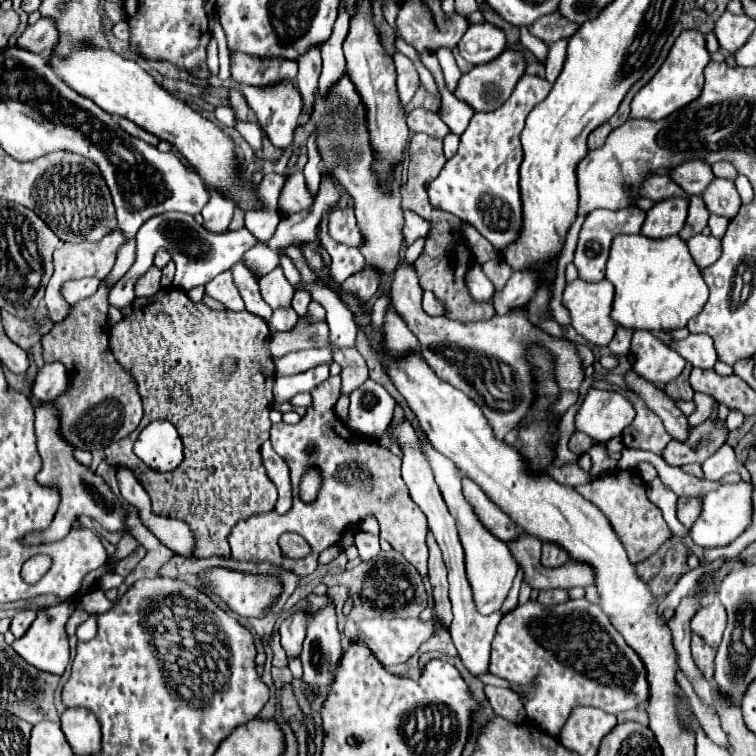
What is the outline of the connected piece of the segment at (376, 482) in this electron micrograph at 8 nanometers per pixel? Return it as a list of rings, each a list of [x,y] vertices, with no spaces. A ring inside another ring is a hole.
[[[328,377],[312,391],[314,403],[308,407],[308,413],[296,424],[284,422],[272,425],[270,443],[274,451],[288,463],[292,477],[292,493],[294,505],[286,515],[278,515],[276,511],[268,511],[264,515],[252,515],[236,527],[228,535],[228,543],[232,555],[238,559],[268,559],[288,571],[298,575],[308,575],[318,565],[318,551],[340,541],[348,523],[358,523],[366,515],[374,515],[380,523],[380,537],[386,539],[396,551],[404,555],[424,577],[428,547],[426,533],[428,523],[420,507],[410,499],[408,487],[404,485],[401,476],[402,460],[388,449],[382,449],[376,441],[358,439],[348,427],[332,413],[340,397],[340,377]],[[316,465],[324,475],[324,485],[314,503],[306,505],[298,499],[298,481],[306,467]],[[286,531],[300,533],[312,547],[304,559],[288,559],[280,547],[278,537]]]

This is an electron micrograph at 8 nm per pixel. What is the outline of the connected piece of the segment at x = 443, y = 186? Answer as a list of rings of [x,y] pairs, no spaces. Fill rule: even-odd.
[[[524,75],[502,107],[486,113],[474,113],[468,129],[460,135],[456,155],[446,161],[440,175],[428,187],[430,203],[434,207],[440,207],[474,225],[498,251],[504,251],[504,247],[512,245],[512,241],[516,241],[520,235],[520,131],[524,129],[528,113],[548,97],[550,89],[552,83],[546,79]]]

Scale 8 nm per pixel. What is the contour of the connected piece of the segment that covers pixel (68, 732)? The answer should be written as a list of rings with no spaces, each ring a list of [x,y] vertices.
[[[84,707],[66,709],[60,717],[62,731],[74,755],[98,755],[102,749],[102,733],[98,719]]]

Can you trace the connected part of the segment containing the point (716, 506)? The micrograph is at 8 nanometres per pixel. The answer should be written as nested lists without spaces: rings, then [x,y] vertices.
[[[736,483],[722,485],[716,491],[710,491],[702,499],[702,513],[690,529],[690,537],[698,547],[724,547],[732,543],[752,521],[752,485]]]

